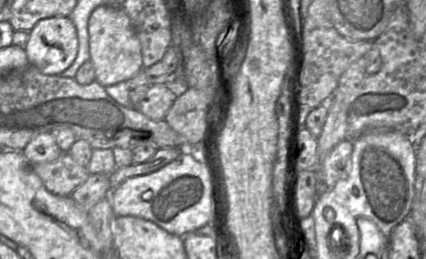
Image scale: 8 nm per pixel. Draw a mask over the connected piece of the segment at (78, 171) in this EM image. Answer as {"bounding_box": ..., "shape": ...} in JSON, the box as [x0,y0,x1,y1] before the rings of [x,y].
{"bounding_box":[32,152,90,196],"shape":[[[63,152],[52,162],[32,165],[46,189],[59,196],[70,196],[90,175],[87,168],[79,165],[69,152]]]}

